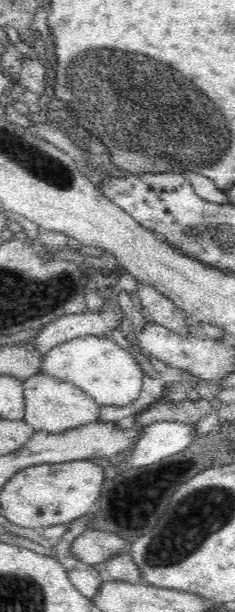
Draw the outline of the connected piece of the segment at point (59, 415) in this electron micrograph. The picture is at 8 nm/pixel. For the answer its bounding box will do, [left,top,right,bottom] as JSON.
[23,373,100,433]

